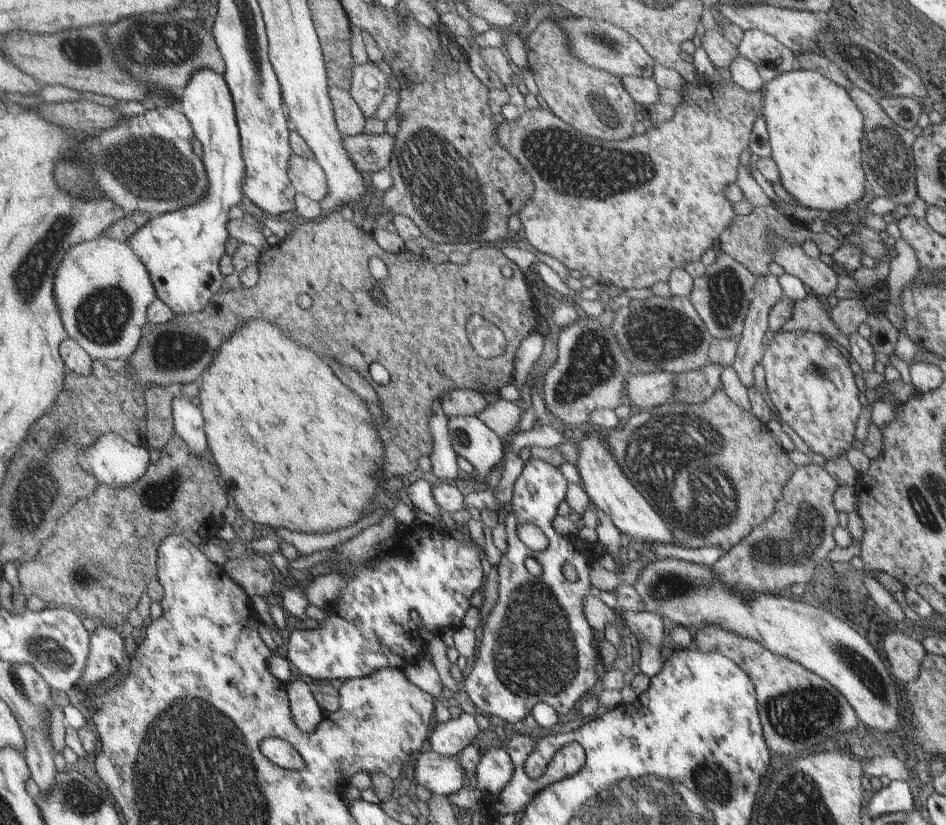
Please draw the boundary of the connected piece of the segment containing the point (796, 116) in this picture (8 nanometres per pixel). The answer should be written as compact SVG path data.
M814 70L784 72L764 83L762 90L762 118L766 122L771 146L771 159L778 167L780 185L797 201L799 206L826 211L828 214L846 212L852 202L858 202L864 192L862 172L862 113L848 92L830 78Z

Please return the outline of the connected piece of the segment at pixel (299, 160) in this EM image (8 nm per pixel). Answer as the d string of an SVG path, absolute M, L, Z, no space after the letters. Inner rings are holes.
M294 156L289 173L294 186L298 188L298 194L301 193L318 202L322 202L330 194L328 174L317 159Z

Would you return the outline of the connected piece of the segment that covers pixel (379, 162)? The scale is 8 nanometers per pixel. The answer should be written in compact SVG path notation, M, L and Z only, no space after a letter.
M368 134L345 136L344 146L350 152L356 168L360 172L373 172L388 169L396 134Z

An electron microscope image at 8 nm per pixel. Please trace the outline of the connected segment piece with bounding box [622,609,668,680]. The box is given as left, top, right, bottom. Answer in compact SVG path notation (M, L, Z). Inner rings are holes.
M624 609L622 618L639 642L639 670L652 680L652 676L656 676L666 662L661 656L661 650L668 635L667 624L658 614L642 610L634 612Z

